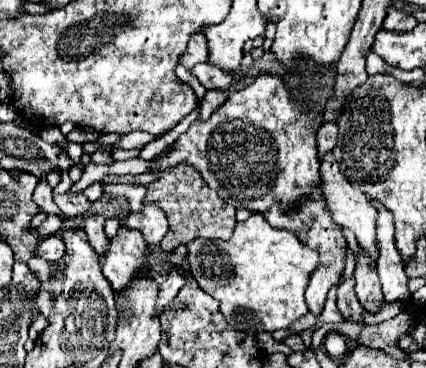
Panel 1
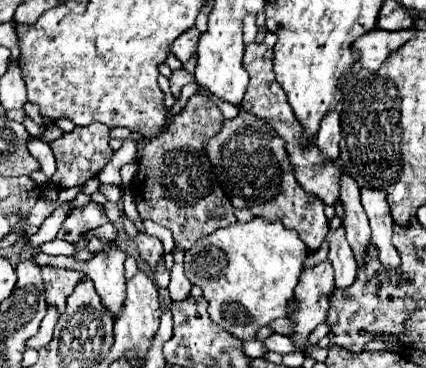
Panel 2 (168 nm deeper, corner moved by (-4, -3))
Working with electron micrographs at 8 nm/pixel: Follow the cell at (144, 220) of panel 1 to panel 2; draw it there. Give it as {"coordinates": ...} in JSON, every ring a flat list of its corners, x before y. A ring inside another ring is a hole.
{"coordinates":[[140,231,138,235,136,235,136,245,138,245,138,251,140,251,140,257,142,259,146,259,148,261,148,265,150,265,150,271,154,271,156,269,156,261,162,257,162,241,158,239,158,237,154,237,154,235,148,235,146,231]]}

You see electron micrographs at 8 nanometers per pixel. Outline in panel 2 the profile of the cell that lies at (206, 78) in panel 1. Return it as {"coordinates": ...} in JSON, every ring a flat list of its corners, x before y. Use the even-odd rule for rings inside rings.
{"coordinates":[[186,69,174,71,172,77,170,77,170,91,172,91,172,95,178,97,178,95,180,95,180,89,182,89,186,83,190,83,190,81,194,81,194,73,190,73,190,71,186,71]]}

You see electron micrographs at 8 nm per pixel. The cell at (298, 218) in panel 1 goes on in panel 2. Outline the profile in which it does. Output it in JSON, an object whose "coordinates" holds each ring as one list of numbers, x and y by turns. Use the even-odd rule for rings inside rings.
{"coordinates":[[322,261,302,271,296,291,294,291,300,305,292,313,292,321,296,323,296,327,294,327,294,335,290,337,298,347,306,347,308,341,304,343,302,337,308,339,314,327,326,321,328,307,330,307,330,295,334,289,336,289,334,271,332,271,330,261]]}

